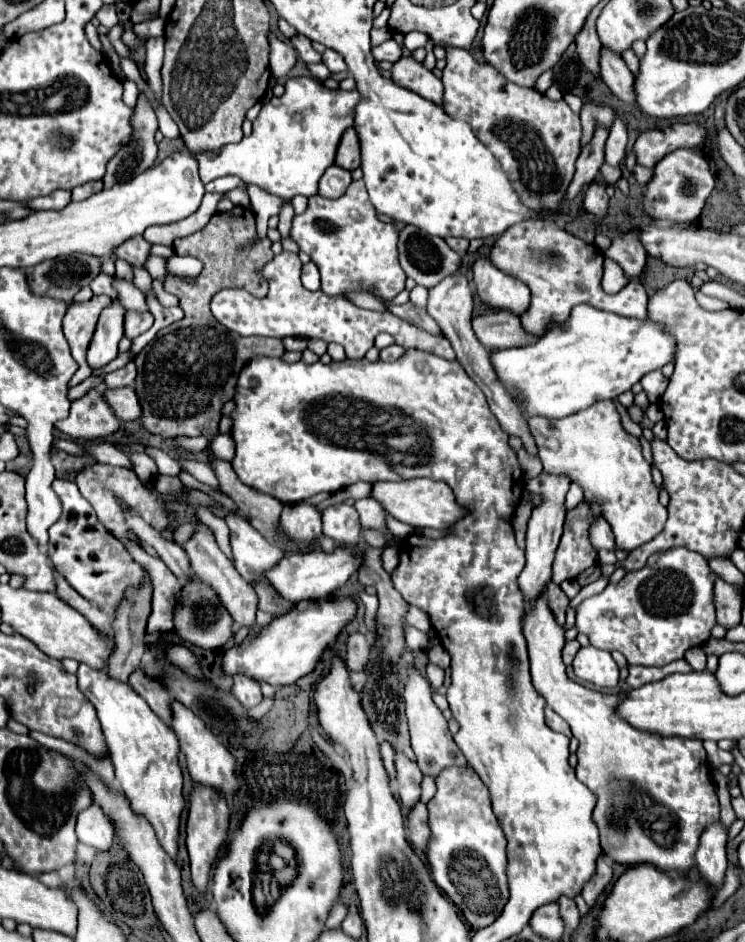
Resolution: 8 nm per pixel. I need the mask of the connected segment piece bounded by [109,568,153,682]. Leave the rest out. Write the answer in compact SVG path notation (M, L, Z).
M143 568L143 582L141 582L141 586L127 588L125 594L123 594L123 600L119 602L119 606L115 610L113 632L115 632L115 640L117 640L117 650L113 652L113 660L109 660L109 678L113 678L113 680L127 682L129 674L141 664L141 656L147 650L145 626L147 626L147 618L151 614L151 594L153 594L151 578L149 578L147 570Z

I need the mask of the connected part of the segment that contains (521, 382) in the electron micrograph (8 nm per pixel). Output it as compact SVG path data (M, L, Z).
M577 304L563 324L549 330L535 344L497 350L491 354L491 364L513 398L517 394L521 396L521 400L517 400L521 412L537 412L545 418L565 418L593 406L599 400L615 400L619 394L631 390L631 386L639 382L647 372L659 370L665 364L673 362L675 350L677 342L671 334L667 334L665 324L661 322L653 322L649 318L625 318L613 312L601 312L589 304Z

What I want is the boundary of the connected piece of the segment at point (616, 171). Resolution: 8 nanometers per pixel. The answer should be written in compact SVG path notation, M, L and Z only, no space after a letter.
M604 163L603 168L601 168L601 176L603 176L603 178L609 182L609 186L611 186L613 182L616 182L622 177L622 171L619 167L613 167Z

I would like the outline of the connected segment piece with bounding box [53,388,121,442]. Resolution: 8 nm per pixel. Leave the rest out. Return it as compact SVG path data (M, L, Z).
M97 388L75 400L71 404L71 414L65 420L55 422L53 426L79 442L107 438L121 428L119 420L113 416L113 412L109 412L105 398Z

